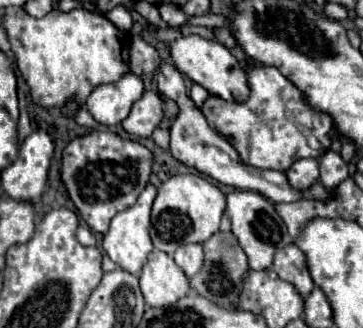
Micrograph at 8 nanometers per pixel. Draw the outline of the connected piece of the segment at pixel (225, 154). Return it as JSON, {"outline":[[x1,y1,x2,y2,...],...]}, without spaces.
{"outline":[[139,35,133,37,133,43,131,43,131,51,129,51,129,65,133,67,133,73,137,75,143,75,143,73,149,73,149,71,155,71,157,75,157,89,165,95,165,97,171,97,175,99,175,103,179,105,179,115,177,119,173,121,171,125,171,155,185,163,187,167,195,167,197,171,213,177,215,181,223,183,223,185,231,185,231,187,237,187,237,189,249,189,249,191,257,191,261,193,263,197,271,199,273,203,279,203,279,201,299,201,299,199,311,199,311,201,327,201,335,195,333,189,327,189,323,187,319,181,315,181,311,187,307,189,293,189,287,181,287,175,283,171,273,171,273,169,259,169,259,167,251,167,251,165,245,165,239,157,239,153,235,151,235,147,221,139,217,135,215,129,209,127,209,123,205,121,203,113,193,105,193,101,189,99,187,91,185,91,185,83,183,83,183,77,181,73,173,67,173,65,167,65,167,63,159,63,159,55,157,51,147,45]]}

